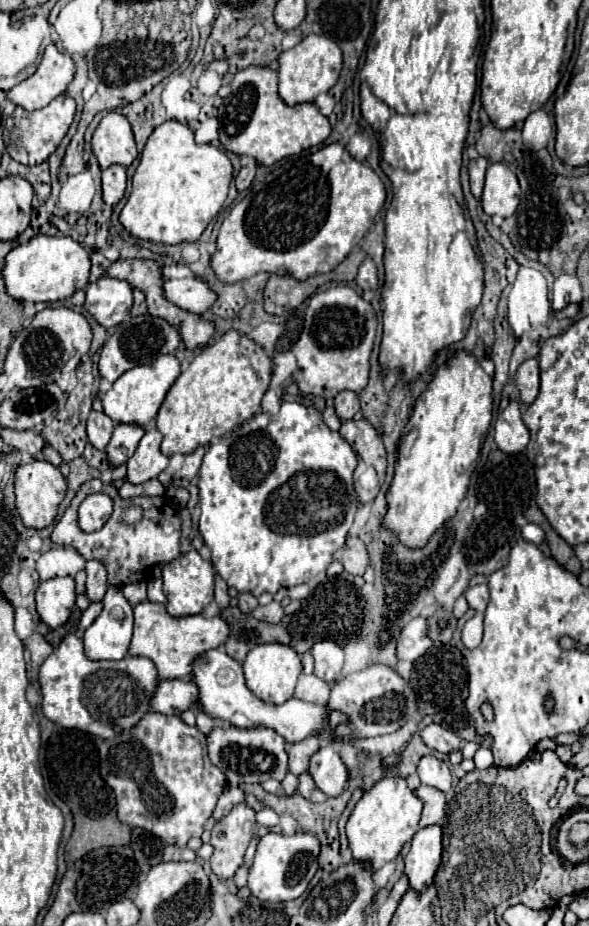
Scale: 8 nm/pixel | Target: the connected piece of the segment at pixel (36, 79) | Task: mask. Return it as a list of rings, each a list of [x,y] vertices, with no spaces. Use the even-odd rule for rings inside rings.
[[[54,44],[46,46],[44,56],[36,72],[24,82],[16,84],[8,98],[24,110],[44,108],[50,100],[64,94],[74,78],[74,62],[68,54],[62,54]]]

